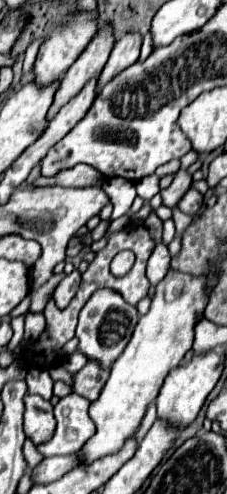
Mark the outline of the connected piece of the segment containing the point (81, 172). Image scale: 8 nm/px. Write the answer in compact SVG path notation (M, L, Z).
M80 163L74 169L66 169L64 173L58 173L58 177L40 177L34 181L33 185L44 187L54 183L64 187L90 187L90 185L102 185L102 177L92 167Z

